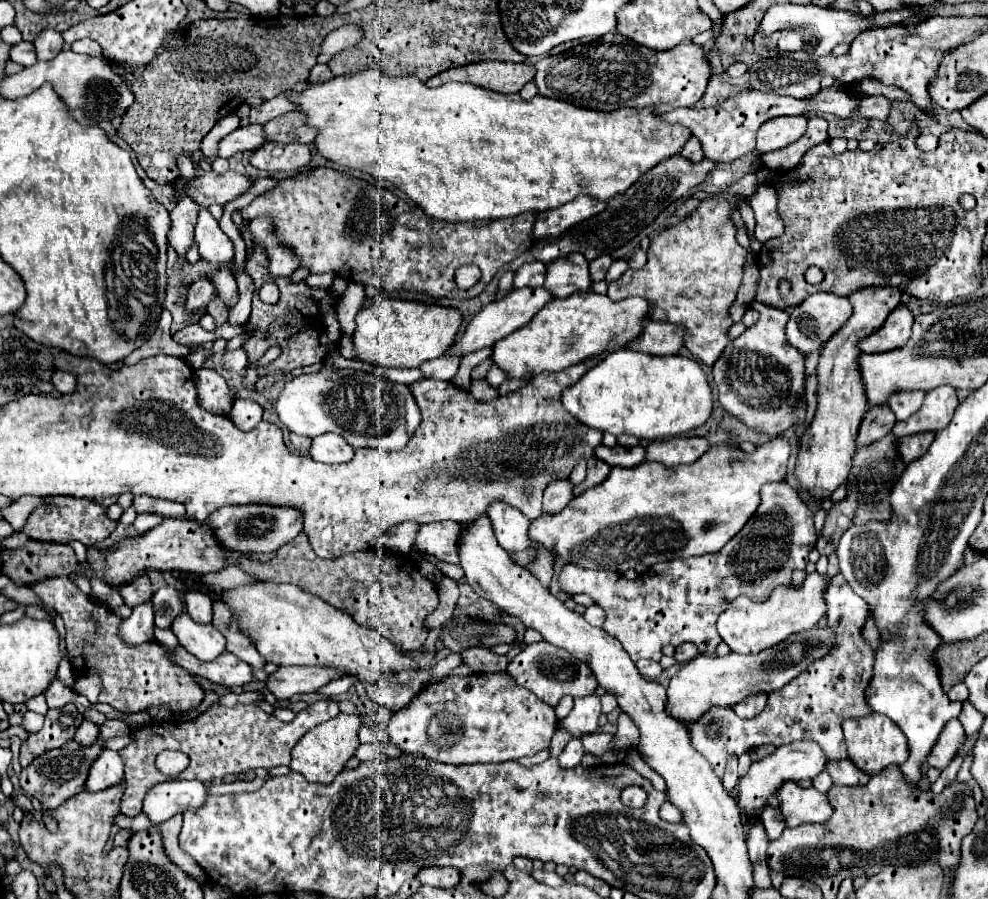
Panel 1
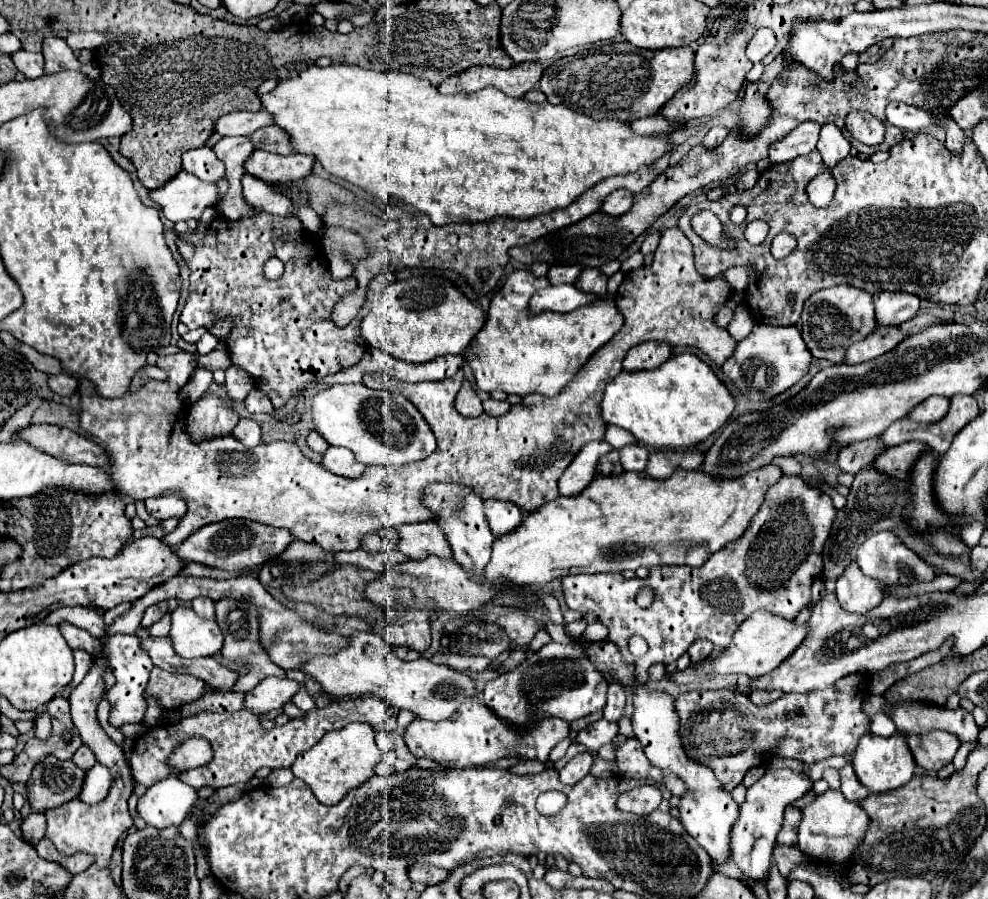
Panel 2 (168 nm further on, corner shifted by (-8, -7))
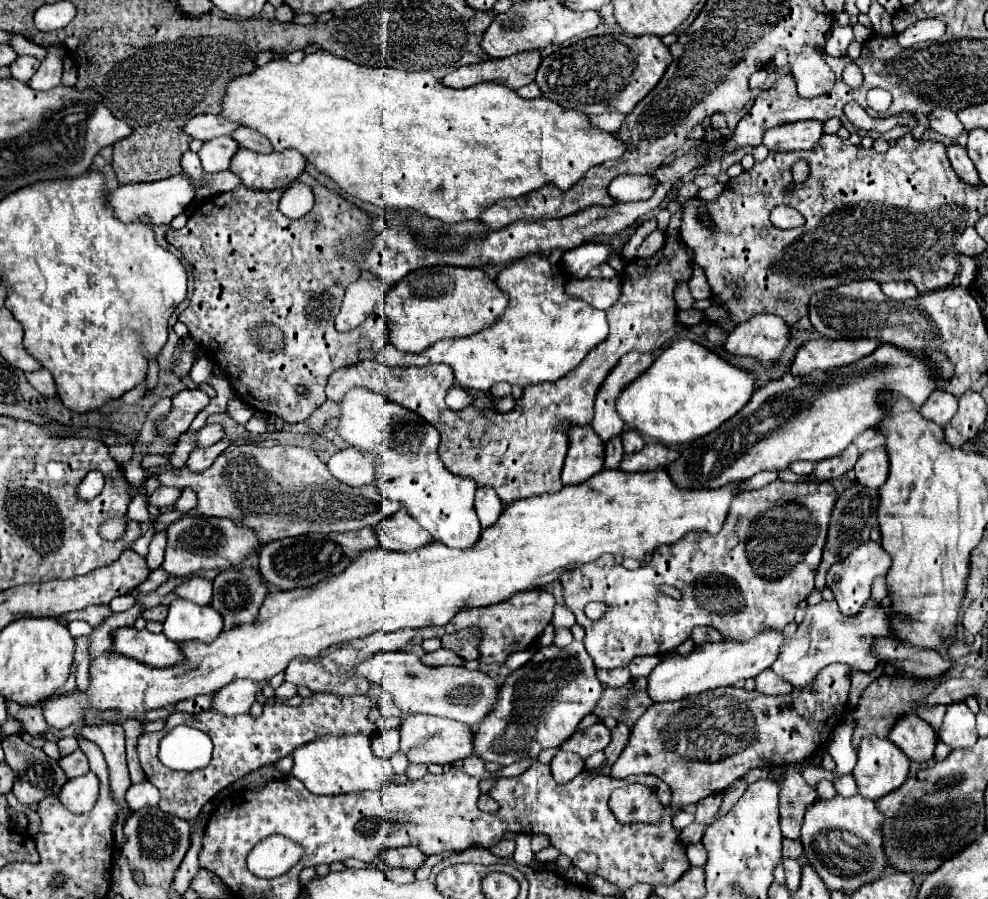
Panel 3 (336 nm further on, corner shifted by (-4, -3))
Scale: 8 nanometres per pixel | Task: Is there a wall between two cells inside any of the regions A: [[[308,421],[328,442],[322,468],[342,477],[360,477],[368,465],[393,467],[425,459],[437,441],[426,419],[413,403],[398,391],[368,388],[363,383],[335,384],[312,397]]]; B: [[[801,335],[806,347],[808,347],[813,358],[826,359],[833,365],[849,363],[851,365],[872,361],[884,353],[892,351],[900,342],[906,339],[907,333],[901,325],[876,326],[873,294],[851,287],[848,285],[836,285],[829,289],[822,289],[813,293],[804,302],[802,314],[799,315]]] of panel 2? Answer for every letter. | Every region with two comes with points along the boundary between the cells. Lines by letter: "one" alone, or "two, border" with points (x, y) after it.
A: two, border (330, 446), (339, 445), (346, 447), (361, 463), (367, 465)
B: two, border (877, 328), (861, 340), (854, 342), (847, 349), (844, 354), (845, 361)

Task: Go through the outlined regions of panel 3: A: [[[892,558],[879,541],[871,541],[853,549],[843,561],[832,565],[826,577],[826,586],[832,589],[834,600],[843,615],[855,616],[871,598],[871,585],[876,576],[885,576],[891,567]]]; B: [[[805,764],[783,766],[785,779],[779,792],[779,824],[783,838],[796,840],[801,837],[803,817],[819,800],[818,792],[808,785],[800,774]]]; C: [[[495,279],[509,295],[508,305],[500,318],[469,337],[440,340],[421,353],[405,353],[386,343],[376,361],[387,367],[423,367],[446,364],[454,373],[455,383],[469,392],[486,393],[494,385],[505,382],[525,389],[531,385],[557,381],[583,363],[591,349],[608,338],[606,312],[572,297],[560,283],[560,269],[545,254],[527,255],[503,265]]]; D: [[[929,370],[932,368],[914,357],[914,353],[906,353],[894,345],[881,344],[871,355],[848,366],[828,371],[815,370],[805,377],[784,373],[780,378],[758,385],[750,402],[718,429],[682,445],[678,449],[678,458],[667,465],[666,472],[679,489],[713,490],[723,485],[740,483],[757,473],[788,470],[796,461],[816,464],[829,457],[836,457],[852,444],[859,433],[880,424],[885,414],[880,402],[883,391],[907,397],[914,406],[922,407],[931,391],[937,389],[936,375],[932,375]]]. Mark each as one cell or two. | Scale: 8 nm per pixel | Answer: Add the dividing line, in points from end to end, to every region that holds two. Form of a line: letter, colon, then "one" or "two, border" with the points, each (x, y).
A: one
B: one
C: one
D: one

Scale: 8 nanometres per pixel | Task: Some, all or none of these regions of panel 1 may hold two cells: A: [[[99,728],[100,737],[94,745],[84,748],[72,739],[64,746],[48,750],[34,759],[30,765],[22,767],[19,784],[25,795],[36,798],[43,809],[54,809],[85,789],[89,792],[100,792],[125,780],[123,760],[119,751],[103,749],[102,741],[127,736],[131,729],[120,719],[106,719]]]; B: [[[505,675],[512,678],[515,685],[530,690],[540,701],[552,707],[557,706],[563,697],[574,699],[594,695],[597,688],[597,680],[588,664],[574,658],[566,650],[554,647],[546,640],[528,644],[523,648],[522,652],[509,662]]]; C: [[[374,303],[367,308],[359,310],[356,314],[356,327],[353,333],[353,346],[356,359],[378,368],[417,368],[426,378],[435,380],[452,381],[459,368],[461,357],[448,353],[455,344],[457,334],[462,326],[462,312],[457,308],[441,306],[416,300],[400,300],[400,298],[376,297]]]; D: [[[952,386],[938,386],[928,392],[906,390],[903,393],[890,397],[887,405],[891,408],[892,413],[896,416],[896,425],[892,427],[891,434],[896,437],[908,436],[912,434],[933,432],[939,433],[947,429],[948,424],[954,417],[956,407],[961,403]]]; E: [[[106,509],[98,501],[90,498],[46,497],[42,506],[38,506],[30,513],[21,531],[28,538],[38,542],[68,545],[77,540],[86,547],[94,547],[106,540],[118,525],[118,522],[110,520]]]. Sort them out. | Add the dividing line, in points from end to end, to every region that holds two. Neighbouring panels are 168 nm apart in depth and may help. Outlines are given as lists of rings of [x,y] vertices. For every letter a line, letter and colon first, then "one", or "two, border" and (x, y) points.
A: two, border (103, 749), (90, 764), (85, 780), (85, 788)
B: one
C: two, border (447, 353), (444, 352), (438, 357), (428, 359), (418, 366)
D: two, border (925, 393), (920, 407), (906, 419), (897, 421)
E: one

